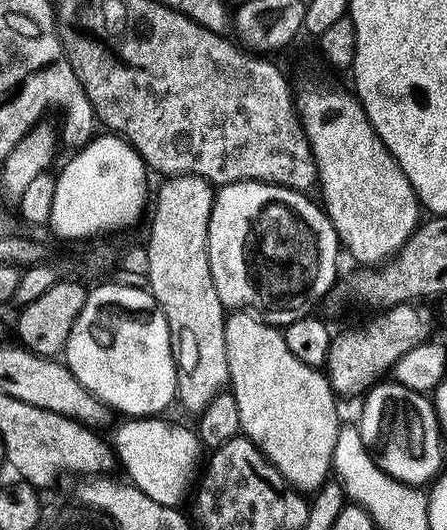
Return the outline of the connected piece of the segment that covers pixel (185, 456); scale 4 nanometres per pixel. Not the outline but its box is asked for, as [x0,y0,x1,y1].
[112,417,204,508]

